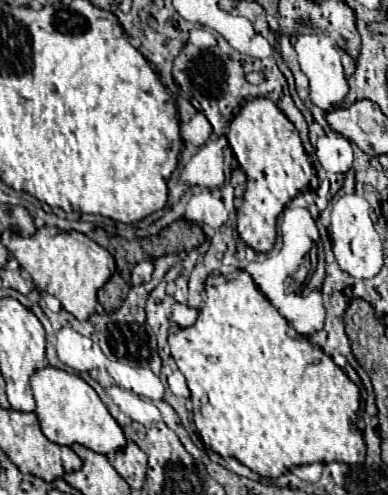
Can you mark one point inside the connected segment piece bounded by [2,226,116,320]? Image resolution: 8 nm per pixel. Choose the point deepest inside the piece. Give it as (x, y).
(68, 265)

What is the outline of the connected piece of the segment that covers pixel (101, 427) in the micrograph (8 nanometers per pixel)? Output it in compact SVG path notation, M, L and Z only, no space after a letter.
M44 366L30 376L30 388L36 400L36 414L44 436L56 444L72 446L74 442L92 448L100 454L112 454L126 444L124 432L110 416L94 388L76 374L60 370L56 366Z

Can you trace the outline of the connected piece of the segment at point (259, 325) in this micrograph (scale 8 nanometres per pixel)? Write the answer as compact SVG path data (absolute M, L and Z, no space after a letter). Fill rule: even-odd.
M236 270L206 282L206 302L198 322L168 338L172 358L184 374L192 392L192 414L202 442L222 458L234 456L264 478L278 478L292 466L312 462L362 464L364 436L358 430L360 390L334 366L334 360L298 334L288 320L258 290L248 272Z

